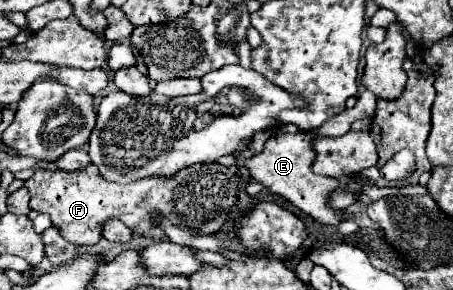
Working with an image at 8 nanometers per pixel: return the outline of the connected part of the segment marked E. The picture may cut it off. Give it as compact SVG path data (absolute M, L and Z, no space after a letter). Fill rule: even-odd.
M300 132L300 134L274 134L272 138L266 140L264 150L260 154L254 154L252 158L244 160L244 166L250 172L250 178L266 186L270 192L284 196L290 200L296 208L302 212L310 214L314 220L320 224L332 224L338 226L346 216L338 216L334 208L328 206L328 194L336 190L338 180L328 178L328 176L318 176L310 170L310 164L314 160L312 152L312 138L314 134L310 132Z

